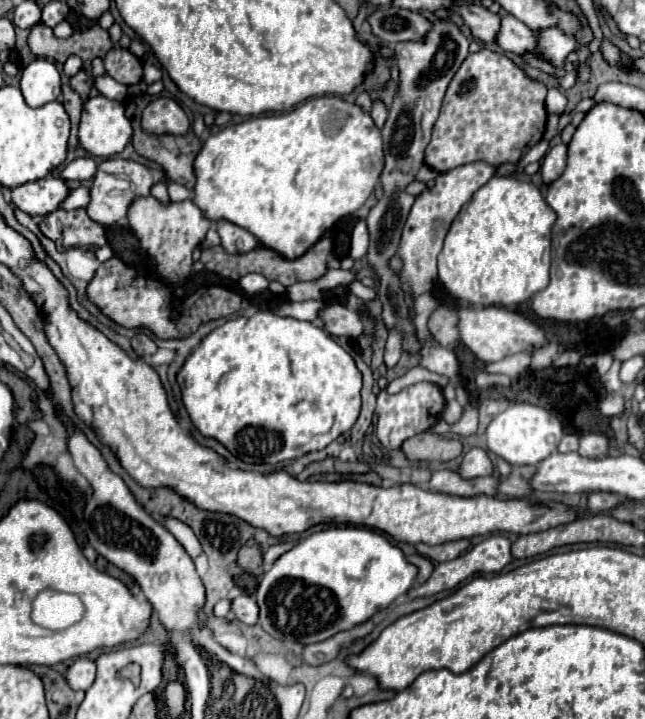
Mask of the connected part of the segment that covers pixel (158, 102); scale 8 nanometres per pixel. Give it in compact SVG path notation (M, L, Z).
M159 97L149 103L142 113L141 125L148 134L185 135L191 123L185 111L171 99Z

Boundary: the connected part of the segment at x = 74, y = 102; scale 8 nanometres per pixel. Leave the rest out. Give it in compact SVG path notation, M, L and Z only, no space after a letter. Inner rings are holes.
M63 85L63 105L65 105L65 111L67 111L69 119L71 119L71 137L69 137L69 145L75 147L75 145L77 145L77 125L79 125L83 101L81 101L81 97L79 97L69 85Z

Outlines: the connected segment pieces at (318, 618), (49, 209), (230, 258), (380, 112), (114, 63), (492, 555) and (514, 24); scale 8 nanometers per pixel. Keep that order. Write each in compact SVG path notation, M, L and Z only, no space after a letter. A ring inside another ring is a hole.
M363 527L317 531L281 555L257 587L259 625L285 643L319 643L387 609L417 581L417 567L385 535Z
M45 177L41 181L25 183L9 191L11 203L31 217L45 217L59 209L59 205L67 199L71 187L61 177Z
M325 237L325 239L317 241L309 251L305 251L297 259L285 259L283 255L279 255L277 251L267 249L267 247L255 247L249 253L235 253L235 255L227 253L223 247L209 247L209 249L203 249L201 263L205 265L207 271L217 273L221 277L227 277L231 281L239 281L247 273L261 273L269 281L281 281L285 287L289 287L289 285L293 285L297 281L315 281L315 279L323 277L327 273L327 257L329 257L329 253L331 253L331 239Z
M381 99L373 101L373 107L371 107L371 117L375 119L375 125L377 125L377 127L381 127L381 125L385 123L385 119L387 119L387 107L385 107L385 103L383 103Z
M115 45L105 57L105 71L107 75L111 75L115 81L123 83L123 85L133 85L139 83L143 77L141 71L141 61L127 49Z
M491 535L487 539L483 539L481 543L477 543L473 549L465 551L463 555L459 555L457 559L453 561L445 561L445 563L439 563L431 575L431 579L415 589L409 591L409 597L429 597L429 595L435 595L435 593L441 593L445 589L455 589L463 579L475 575L475 573L497 573L501 571L507 563L511 563L511 541L505 537L505 535Z
M499 11L501 17L501 29L495 37L495 43L503 49L503 51L511 51L511 53L533 53L531 51L531 43L535 43L535 31L529 29L525 23L521 23L519 19L515 19L511 13L507 11Z

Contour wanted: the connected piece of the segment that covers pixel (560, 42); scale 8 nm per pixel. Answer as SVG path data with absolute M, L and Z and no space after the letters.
M557 25L539 29L539 39L535 45L535 55L551 63L553 67L563 67L567 63L569 53L579 51L579 41L575 35L565 33Z

